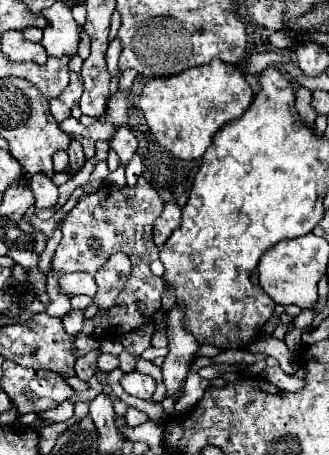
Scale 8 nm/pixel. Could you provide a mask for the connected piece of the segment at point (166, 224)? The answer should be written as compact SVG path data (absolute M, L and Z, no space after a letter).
M167 203L161 217L153 225L153 241L155 241L155 245L161 247L177 227L181 227L181 209L179 209L177 203Z

